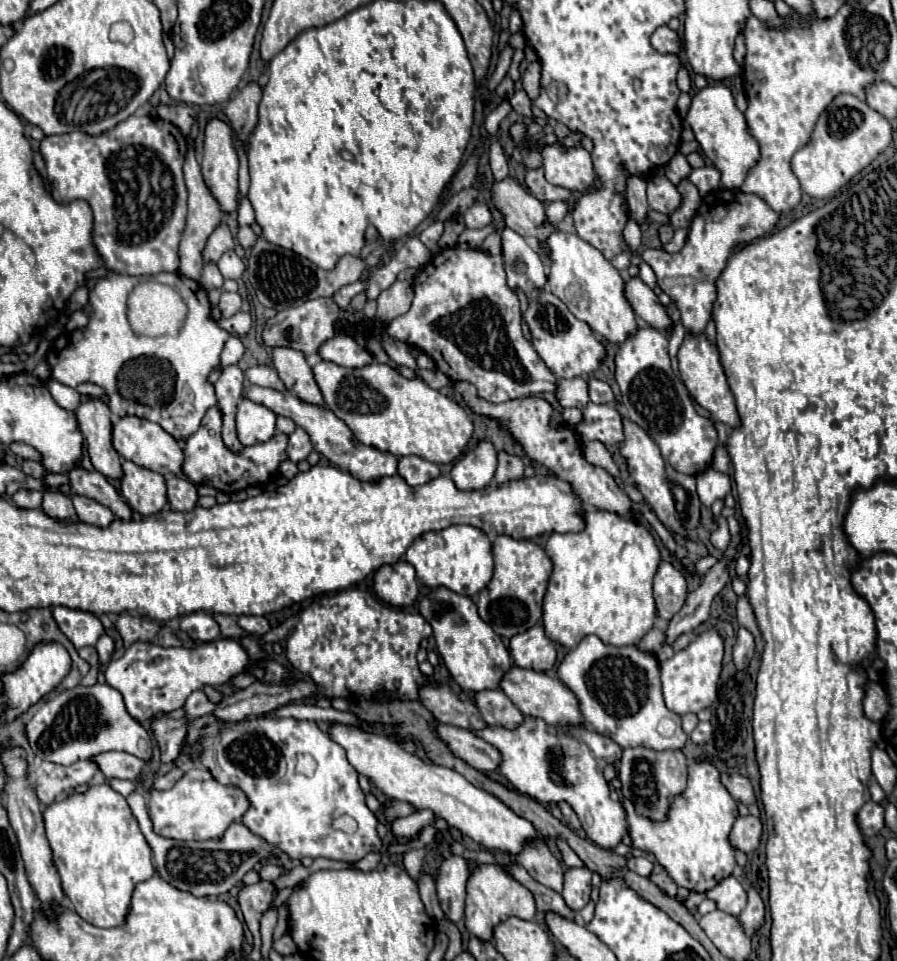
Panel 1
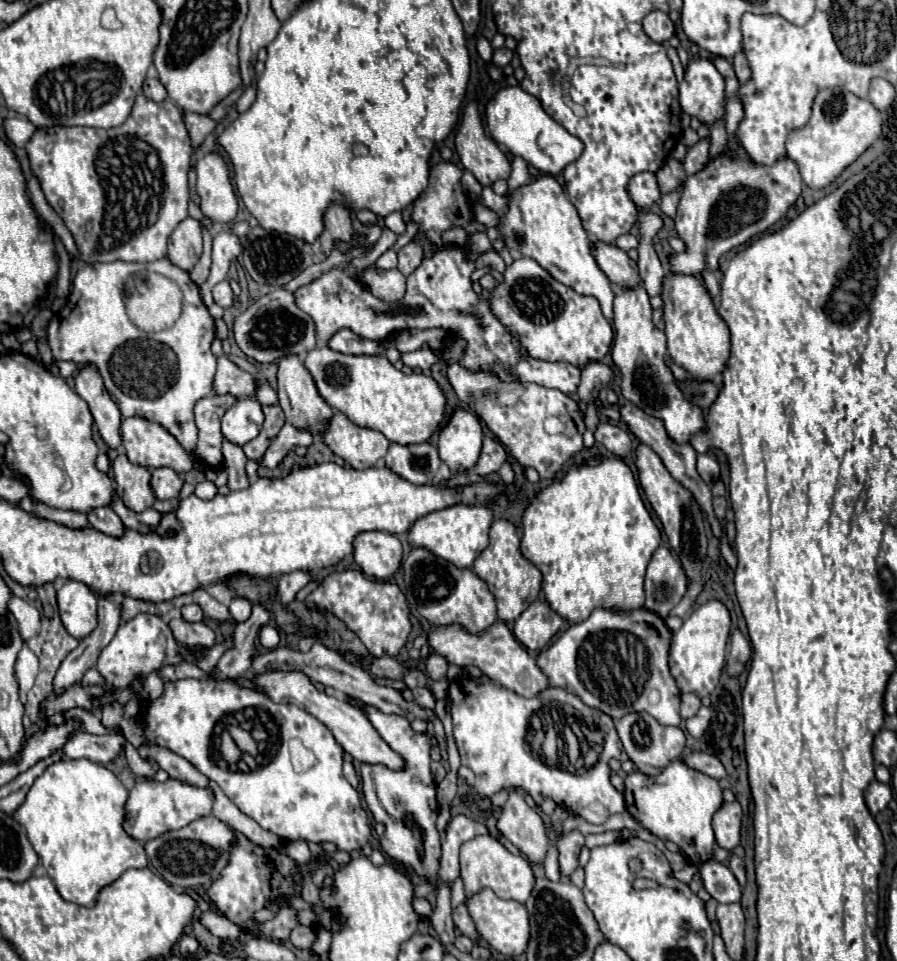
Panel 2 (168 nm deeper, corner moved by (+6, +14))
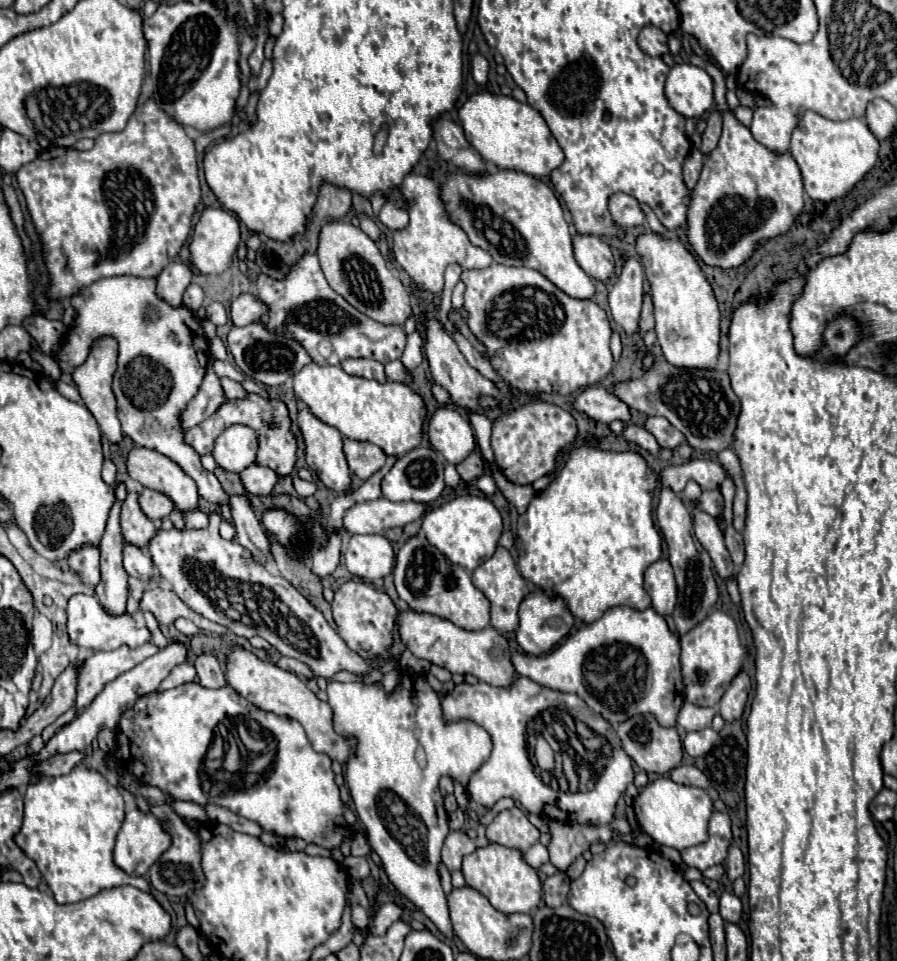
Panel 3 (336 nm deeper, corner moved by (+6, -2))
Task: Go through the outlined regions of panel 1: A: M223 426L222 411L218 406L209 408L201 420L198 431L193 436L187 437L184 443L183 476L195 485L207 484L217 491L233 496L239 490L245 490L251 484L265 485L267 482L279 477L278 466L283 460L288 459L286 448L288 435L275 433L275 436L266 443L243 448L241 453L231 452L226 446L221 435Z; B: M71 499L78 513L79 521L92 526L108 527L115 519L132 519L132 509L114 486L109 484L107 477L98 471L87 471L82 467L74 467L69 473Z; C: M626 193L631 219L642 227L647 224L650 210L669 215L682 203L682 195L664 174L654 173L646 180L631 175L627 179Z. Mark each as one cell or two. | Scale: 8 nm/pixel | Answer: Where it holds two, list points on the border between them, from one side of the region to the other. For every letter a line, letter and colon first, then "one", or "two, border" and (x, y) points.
A: one
B: two, border (71, 495), (84, 495), (95, 499), (105, 505), (115, 518)
C: two, border (646, 180), (645, 194), (650, 209)

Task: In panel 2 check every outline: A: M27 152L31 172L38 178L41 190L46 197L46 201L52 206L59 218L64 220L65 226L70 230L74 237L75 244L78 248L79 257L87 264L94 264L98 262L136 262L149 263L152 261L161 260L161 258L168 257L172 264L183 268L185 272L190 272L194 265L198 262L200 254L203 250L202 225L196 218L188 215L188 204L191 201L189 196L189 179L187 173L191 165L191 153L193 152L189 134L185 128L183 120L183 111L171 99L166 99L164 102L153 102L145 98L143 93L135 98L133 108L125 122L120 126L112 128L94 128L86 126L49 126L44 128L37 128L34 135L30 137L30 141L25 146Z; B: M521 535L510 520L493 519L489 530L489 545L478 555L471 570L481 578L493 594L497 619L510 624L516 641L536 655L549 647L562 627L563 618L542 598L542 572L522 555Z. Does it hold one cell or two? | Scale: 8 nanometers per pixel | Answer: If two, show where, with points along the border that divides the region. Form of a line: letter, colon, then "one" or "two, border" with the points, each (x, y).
A: two, border (188, 215), (169, 234), (166, 242), (167, 256)
B: two, border (541, 598), (532, 600), (511, 625)

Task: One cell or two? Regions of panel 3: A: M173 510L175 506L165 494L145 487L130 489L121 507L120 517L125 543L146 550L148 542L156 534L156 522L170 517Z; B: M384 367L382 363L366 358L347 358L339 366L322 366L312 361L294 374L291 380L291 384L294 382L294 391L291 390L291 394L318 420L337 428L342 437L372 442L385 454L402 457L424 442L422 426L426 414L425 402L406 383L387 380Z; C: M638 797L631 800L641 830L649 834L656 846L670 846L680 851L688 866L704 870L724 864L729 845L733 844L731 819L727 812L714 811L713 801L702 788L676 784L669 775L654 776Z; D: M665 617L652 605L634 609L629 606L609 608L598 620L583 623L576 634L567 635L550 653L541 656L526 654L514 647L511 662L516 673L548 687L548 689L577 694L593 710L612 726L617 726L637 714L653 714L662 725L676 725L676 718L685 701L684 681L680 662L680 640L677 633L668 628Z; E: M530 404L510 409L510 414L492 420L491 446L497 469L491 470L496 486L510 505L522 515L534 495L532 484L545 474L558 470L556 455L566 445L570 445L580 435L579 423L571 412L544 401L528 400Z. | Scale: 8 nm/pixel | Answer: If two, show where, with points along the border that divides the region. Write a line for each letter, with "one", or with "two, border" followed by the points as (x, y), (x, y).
A: two, border (138, 490), (137, 502), (139, 508), (155, 522)
B: two, border (341, 365), (349, 374), (373, 378), (379, 382), (387, 381)
C: two, border (713, 810), (707, 824), (707, 838), (680, 851)
D: one
E: two, border (497, 469), (515, 483), (530, 485)

